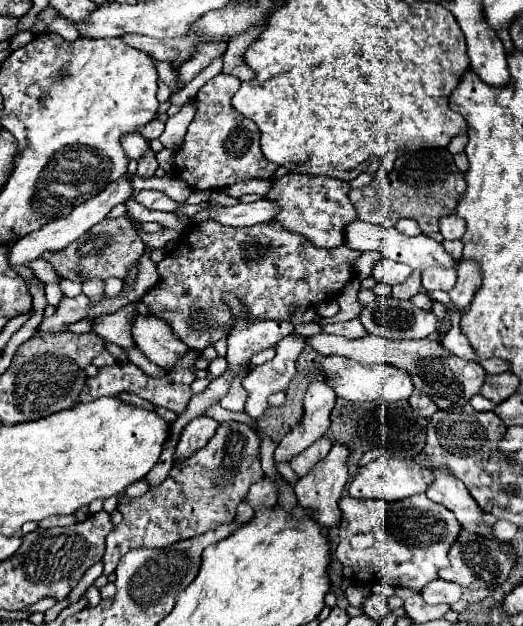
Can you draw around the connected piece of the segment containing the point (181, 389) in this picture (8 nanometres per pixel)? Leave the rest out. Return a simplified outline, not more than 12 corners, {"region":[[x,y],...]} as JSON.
{"region":[[190,349],[162,379],[134,363],[100,367],[88,377],[80,401],[140,395],[152,405],[182,413],[192,395]]}

